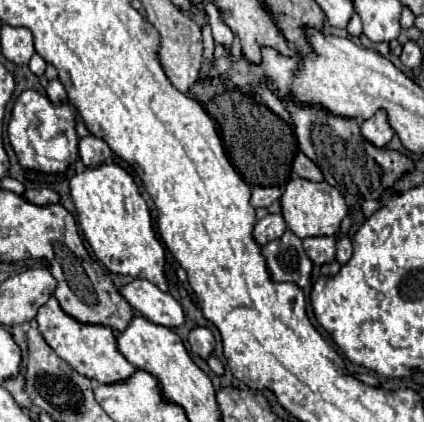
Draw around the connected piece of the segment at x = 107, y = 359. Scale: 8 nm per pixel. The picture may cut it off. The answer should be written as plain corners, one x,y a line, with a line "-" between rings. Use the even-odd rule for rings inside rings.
51,297
37,313
37,323
41,329
41,335
45,341
55,349
55,353
67,361
77,373
101,383
101,385
111,385
119,381
127,381
129,377
135,375
135,367
121,355
117,349
117,339
109,327
101,325
81,325
73,321
67,313
61,311
59,303
55,297

